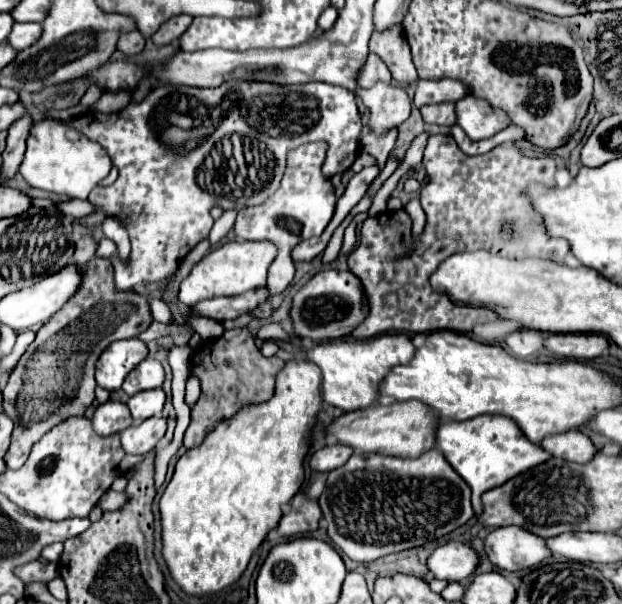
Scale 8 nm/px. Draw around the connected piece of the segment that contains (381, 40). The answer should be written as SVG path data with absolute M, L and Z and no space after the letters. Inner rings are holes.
M392 25L384 31L374 31L370 39L370 51L386 63L396 83L410 85L418 81L418 73L414 69L402 25Z

